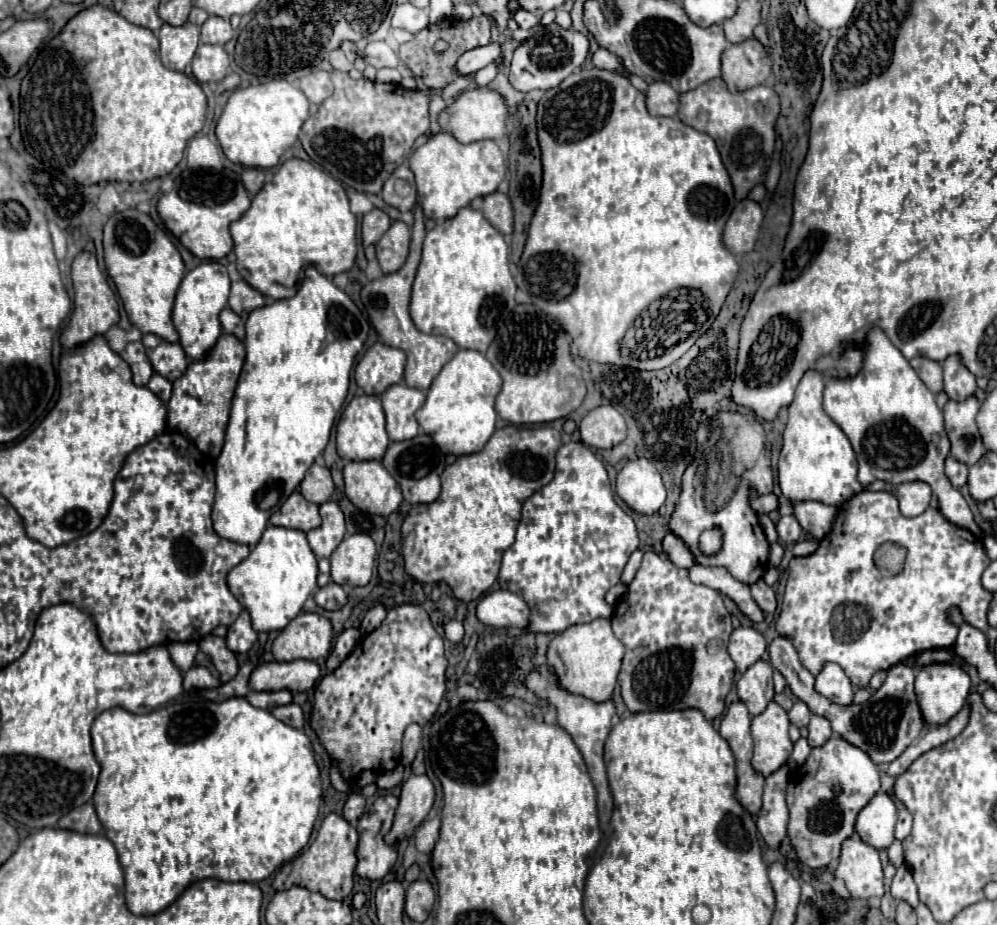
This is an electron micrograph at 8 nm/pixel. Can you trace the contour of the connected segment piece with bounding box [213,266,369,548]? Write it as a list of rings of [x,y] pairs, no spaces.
[[[307,266],[301,288],[293,298],[253,310],[245,326],[247,356],[233,396],[225,446],[215,462],[217,494],[213,502],[213,528],[221,538],[253,548],[267,528],[269,516],[301,484],[309,466],[325,450],[335,416],[343,408],[349,390],[355,356],[369,336],[369,320],[331,278],[317,272],[315,266]]]

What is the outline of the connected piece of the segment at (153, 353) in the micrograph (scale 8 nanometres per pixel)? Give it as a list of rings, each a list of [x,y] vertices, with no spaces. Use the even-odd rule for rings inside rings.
[[[145,334],[141,342],[145,344],[145,352],[157,374],[165,376],[169,382],[175,382],[185,372],[187,358],[177,342],[167,342],[155,334]]]

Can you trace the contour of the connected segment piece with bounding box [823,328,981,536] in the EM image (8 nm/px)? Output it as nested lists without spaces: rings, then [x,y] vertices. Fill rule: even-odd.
[[[873,328],[867,334],[867,354],[857,376],[827,380],[823,408],[849,438],[859,462],[857,478],[863,486],[875,480],[885,480],[893,486],[913,480],[927,482],[939,500],[941,514],[959,528],[981,536],[981,528],[975,524],[965,498],[945,476],[945,458],[951,444],[943,428],[943,412],[937,408],[933,392],[925,388],[881,328]]]

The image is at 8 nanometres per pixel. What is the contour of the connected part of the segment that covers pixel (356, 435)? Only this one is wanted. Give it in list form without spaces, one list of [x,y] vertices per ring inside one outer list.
[[[355,396],[347,408],[343,410],[336,424],[337,454],[345,460],[381,460],[387,446],[389,436],[385,430],[385,412],[381,400],[377,396]]]

